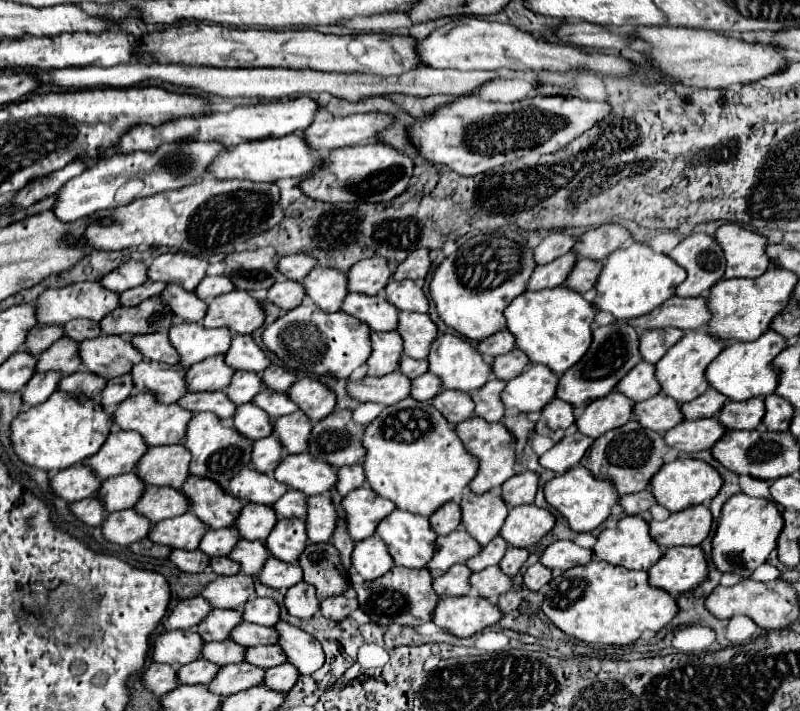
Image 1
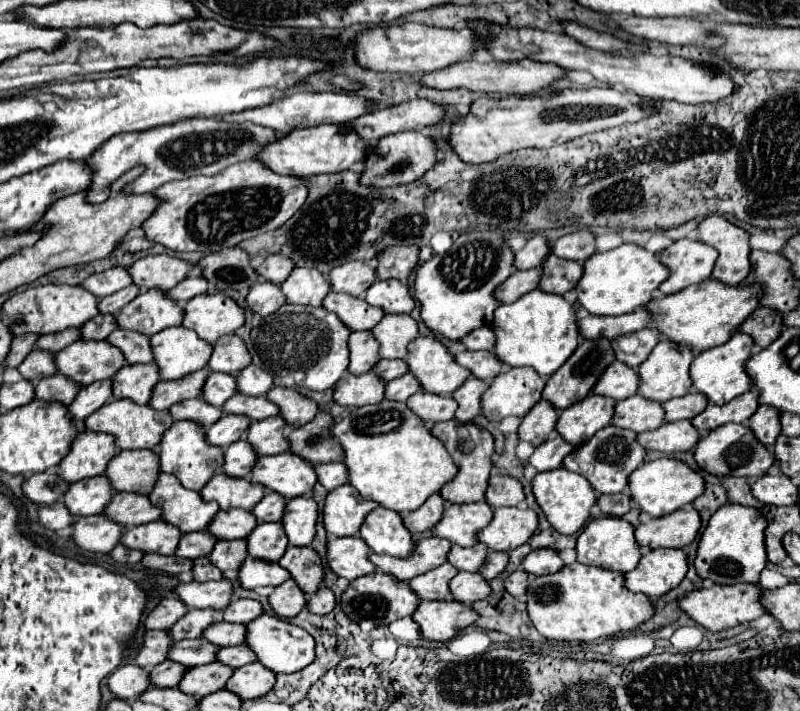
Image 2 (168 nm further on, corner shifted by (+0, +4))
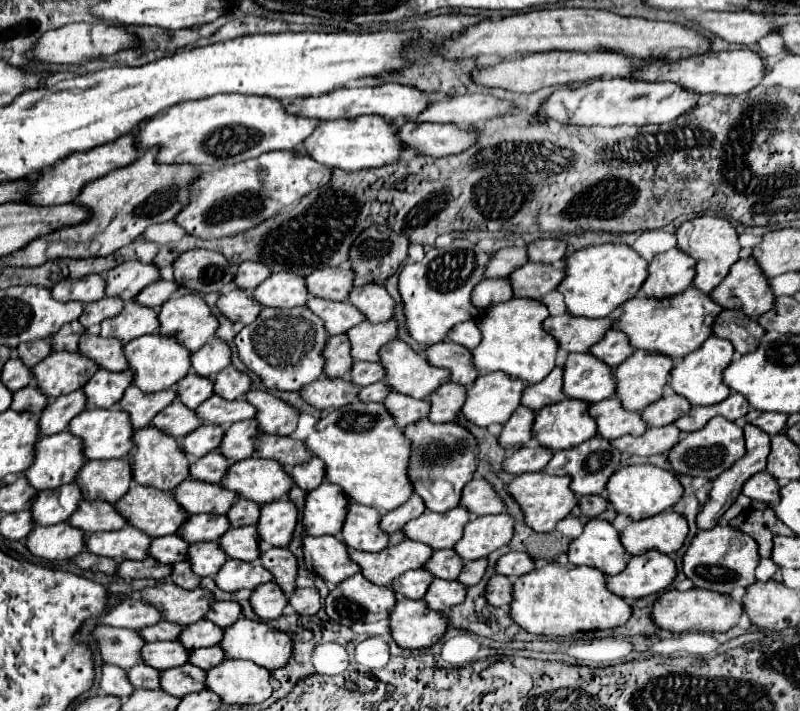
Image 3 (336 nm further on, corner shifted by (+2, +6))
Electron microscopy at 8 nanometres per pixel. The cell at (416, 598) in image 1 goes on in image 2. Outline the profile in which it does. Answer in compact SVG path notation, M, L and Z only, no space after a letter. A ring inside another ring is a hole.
M373 573L351 581L349 589L341 597L341 607L353 621L371 619L375 625L389 625L395 619L413 615L419 607L419 595L409 587L407 581L399 581L389 573Z

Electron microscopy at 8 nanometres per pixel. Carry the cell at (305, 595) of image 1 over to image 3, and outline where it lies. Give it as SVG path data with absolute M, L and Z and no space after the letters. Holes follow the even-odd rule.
M263 583L253 589L249 603L261 621L271 621L281 615L283 607L287 605L287 597L283 595L283 591L277 585Z

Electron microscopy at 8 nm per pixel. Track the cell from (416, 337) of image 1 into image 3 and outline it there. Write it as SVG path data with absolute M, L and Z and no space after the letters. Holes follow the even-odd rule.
M393 319L385 323L359 323L347 333L351 343L351 357L355 361L377 361L377 351L397 335L397 325Z

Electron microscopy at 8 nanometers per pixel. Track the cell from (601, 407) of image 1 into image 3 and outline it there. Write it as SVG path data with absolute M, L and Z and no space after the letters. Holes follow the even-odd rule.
M563 399L543 407L537 411L531 427L533 439L541 447L553 451L573 449L591 439L597 433L597 427L593 427L593 419L585 415L585 407L589 407L589 403L577 399Z

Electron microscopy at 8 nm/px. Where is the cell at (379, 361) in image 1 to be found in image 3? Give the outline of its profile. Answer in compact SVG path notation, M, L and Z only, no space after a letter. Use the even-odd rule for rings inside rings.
M345 335L329 337L327 345L323 349L325 367L323 373L329 379L345 379L349 375L349 367L353 365L353 359L349 359L349 343L345 343Z

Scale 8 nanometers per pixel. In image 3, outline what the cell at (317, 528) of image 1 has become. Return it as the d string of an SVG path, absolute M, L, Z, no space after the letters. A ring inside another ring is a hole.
M281 499L281 501L273 501L273 503L265 503L259 507L259 519L255 523L259 539L273 545L273 547L287 547L293 535L297 523L297 509L289 499Z

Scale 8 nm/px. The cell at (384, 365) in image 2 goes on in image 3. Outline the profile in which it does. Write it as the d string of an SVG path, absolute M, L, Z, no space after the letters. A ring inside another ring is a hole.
M353 363L351 367L351 383L355 387L365 387L375 381L381 381L381 363Z

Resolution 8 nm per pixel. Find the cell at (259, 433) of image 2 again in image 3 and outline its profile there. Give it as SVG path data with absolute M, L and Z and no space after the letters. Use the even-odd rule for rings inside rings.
M253 419L237 421L231 427L227 427L217 451L229 461L241 461L245 457L251 457L255 435L257 435L257 429Z

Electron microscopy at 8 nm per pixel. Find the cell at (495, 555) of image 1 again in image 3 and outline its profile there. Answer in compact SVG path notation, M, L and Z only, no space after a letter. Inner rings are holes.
M453 549L433 551L429 561L423 565L423 569L437 579L457 579L457 575L461 573L461 567L463 563L461 559L457 559L457 555L453 555Z

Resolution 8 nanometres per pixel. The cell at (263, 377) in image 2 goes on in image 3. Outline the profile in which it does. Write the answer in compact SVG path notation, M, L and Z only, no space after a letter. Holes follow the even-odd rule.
M225 367L223 371L219 371L217 375L209 377L213 381L213 393L233 401L233 399L241 399L245 395L247 389L251 389L251 381L245 373L237 371L235 367Z

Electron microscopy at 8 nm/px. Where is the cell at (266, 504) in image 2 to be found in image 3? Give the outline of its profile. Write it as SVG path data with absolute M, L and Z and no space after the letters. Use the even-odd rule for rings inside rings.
M235 499L235 503L227 511L227 519L231 527L253 525L257 521L257 503L245 503L245 499Z

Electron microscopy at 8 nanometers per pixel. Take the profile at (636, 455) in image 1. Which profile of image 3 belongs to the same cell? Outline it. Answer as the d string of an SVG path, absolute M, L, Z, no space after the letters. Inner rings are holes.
M593 437L585 443L581 443L581 447L573 447L569 451L555 451L551 461L545 465L545 473L549 475L569 475L571 477L571 491L581 497L581 495L601 495L603 487L609 479L609 475L613 475L613 471L619 467L621 463L621 453L613 451L611 441Z

